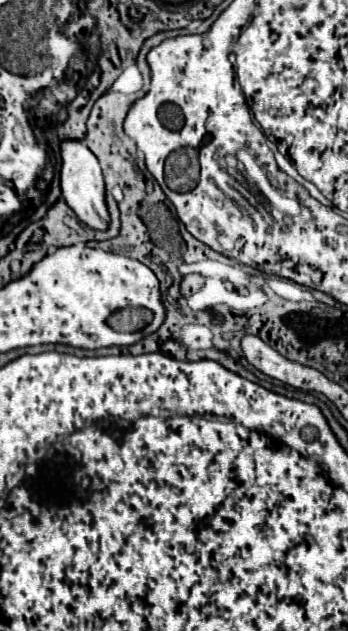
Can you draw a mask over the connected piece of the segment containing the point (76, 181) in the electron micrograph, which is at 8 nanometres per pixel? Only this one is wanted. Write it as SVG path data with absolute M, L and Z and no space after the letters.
M64 141L62 143L60 183L62 183L62 197L68 203L68 207L76 213L76 217L84 225L88 225L96 231L106 231L110 225L110 213L108 213L108 205L106 205L104 175L102 175L98 159L84 143L80 143L80 141Z

